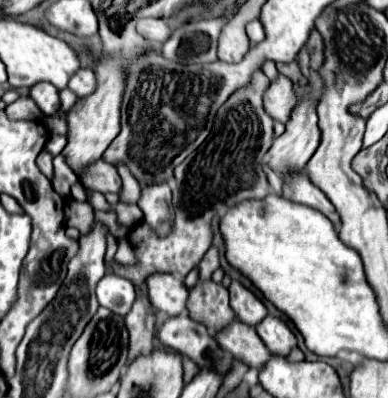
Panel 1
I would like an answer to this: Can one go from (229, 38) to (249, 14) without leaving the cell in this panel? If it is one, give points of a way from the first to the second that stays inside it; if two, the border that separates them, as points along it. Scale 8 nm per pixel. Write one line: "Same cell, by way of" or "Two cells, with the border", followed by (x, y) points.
Same cell, by way of (235, 25)

